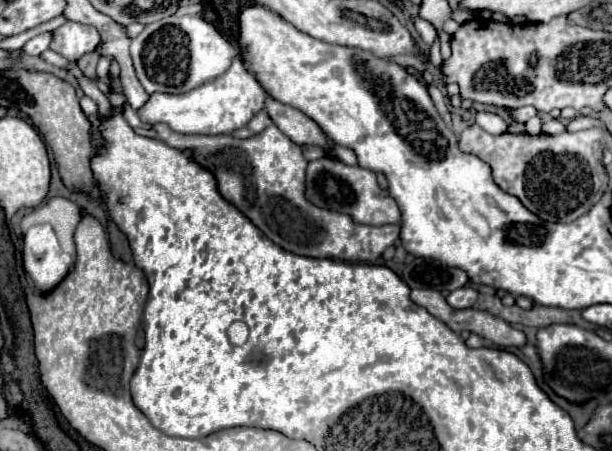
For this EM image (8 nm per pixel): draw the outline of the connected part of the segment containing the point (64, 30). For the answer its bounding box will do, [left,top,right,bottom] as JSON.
[50,21,100,61]

